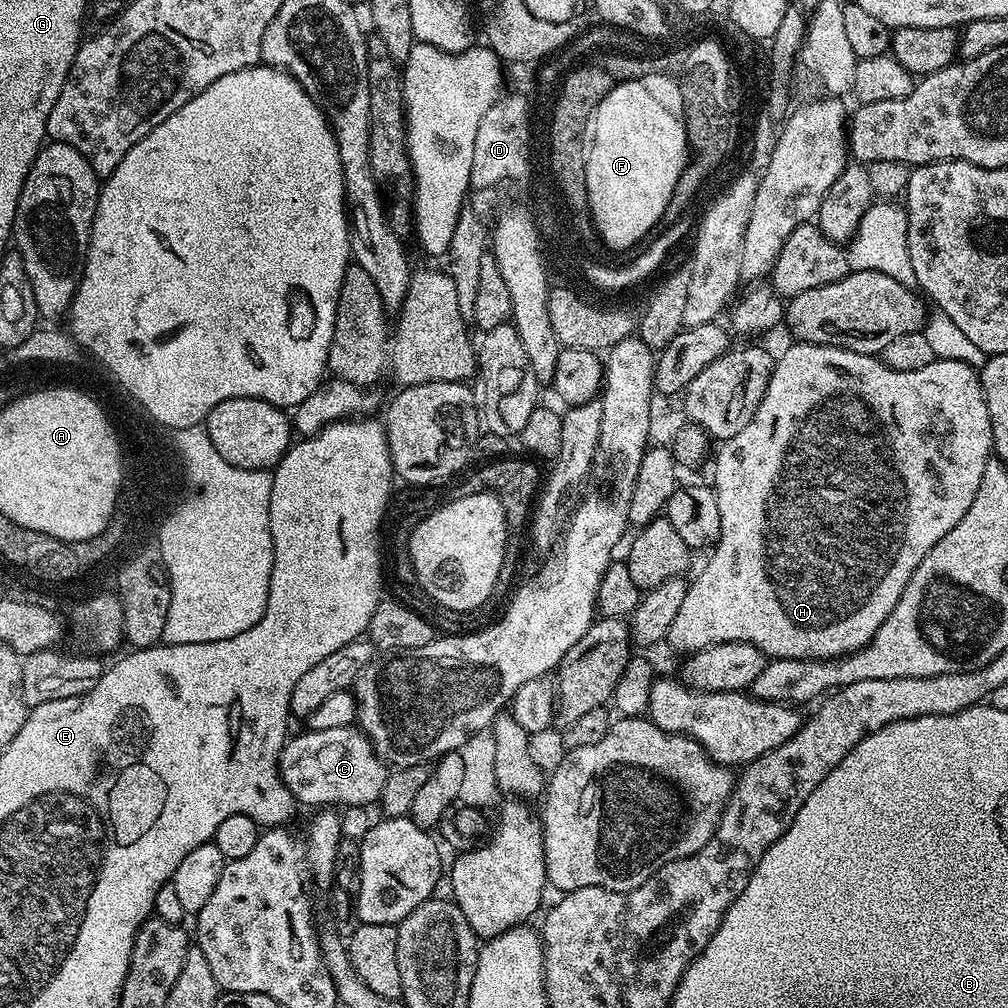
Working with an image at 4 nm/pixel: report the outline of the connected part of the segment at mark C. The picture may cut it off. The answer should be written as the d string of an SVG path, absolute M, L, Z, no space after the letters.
M359 727L331 728L330 730L304 730L301 736L293 735L280 752L280 777L290 794L301 805L320 804L316 806L372 806L382 794L389 769L380 756L372 749L368 737Z

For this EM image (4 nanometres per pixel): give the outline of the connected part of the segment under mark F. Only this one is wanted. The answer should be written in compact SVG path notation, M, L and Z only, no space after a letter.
M629 80L623 81L619 86L612 87L606 94L606 98L602 98L602 102L596 107L596 115L594 117L594 127L590 132L590 143L586 148L588 161L585 166L585 186L588 191L588 210L592 226L597 237L604 239L604 244L608 248L632 248L652 227L660 224L663 211L666 210L667 203L670 202L671 195L674 194L675 183L678 182L679 175L682 174L687 162L690 159L690 149L687 141L687 130L683 119L675 111L659 105L653 100L648 100L646 91L642 90L634 82Z

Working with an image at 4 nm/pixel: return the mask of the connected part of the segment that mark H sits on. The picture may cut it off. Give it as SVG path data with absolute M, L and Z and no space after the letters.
M792 343L796 344L790 345L775 361L772 377L766 386L766 394L762 398L754 418L750 418L750 422L746 422L746 426L742 426L742 430L738 430L738 434L734 434L730 439L723 441L717 447L720 448L717 452L715 449L716 484L714 483L714 491L718 498L718 514L722 514L720 539L714 545L714 551L711 553L713 556L709 558L708 565L697 574L696 581L693 579L689 583L686 598L682 598L682 606L678 610L678 618L674 618L674 626L670 626L666 637L667 643L672 643L678 651L684 652L683 654L698 652L702 648L709 648L715 644L746 642L750 646L758 646L758 650L762 650L765 656L778 660L782 658L834 660L838 656L846 656L850 652L857 652L858 649L866 647L870 642L870 638L874 638L878 626L882 626L882 622L886 622L890 610L894 610L894 606L898 606L898 598L902 598L902 590L906 590L906 582L910 582L918 562L922 562L922 558L926 558L926 554L930 554L930 550L934 550L934 546L938 546L938 542L942 542L942 538L946 538L946 534L950 534L950 530L954 530L954 526L958 526L958 522L962 522L962 517L966 515L966 510L970 510L970 502L974 502L974 494L978 494L978 486L982 482L982 474L986 470L990 457L993 455L992 423L986 410L986 398L980 385L980 374L973 365L966 362L934 359L930 362L930 366L922 366L922 370L894 370L890 366L886 366L883 359L876 356L858 354L845 348L835 348L825 344Z

